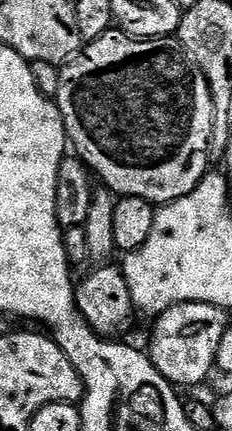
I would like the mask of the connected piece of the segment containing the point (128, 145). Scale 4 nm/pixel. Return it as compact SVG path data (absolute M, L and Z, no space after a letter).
M111 30L105 32L100 38L89 41L82 51L61 69L61 74L60 90L56 97L56 103L66 127L67 141L72 145L78 159L90 169L91 173L105 187L119 197L135 196L136 198L144 198L149 204L155 206L170 204L173 200L184 198L184 194L192 194L192 190L196 190L196 186L205 178L212 164L210 139L212 138L214 103L204 74L195 66L194 61L187 56L185 48L178 43L177 39L139 40L135 37L127 36L121 30Z

